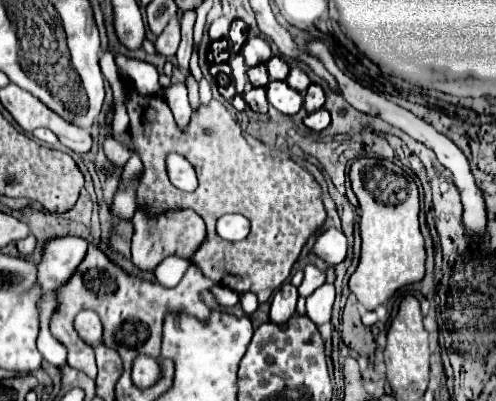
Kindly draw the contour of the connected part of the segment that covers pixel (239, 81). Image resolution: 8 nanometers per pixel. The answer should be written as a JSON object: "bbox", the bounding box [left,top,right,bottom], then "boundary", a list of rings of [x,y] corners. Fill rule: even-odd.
{"bbox":[230,53,248,93],"boundary":[[[238,53],[232,61],[230,61],[230,67],[232,67],[232,75],[234,75],[234,87],[236,87],[236,93],[244,93],[244,85],[248,83],[246,79],[246,63],[244,63],[244,57]]]}

